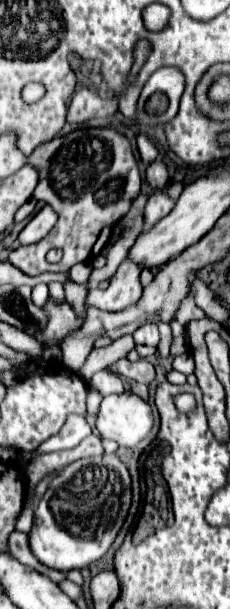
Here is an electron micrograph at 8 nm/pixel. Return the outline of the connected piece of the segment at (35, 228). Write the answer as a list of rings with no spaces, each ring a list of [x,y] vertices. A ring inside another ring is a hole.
[[[46,204],[46,206],[26,224],[26,228],[20,232],[20,236],[18,236],[20,244],[26,246],[26,244],[36,244],[36,242],[40,242],[40,240],[52,230],[52,226],[56,224],[56,220],[58,220],[58,214],[52,210],[52,206]]]

